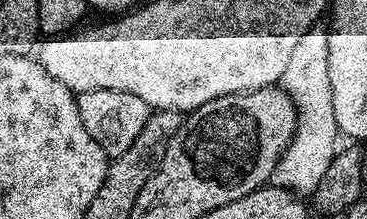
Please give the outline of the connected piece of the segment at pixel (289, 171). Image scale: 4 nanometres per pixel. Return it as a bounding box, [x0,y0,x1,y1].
[271,24,341,195]

